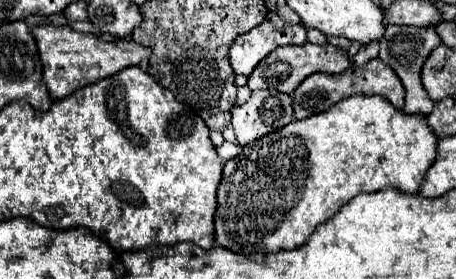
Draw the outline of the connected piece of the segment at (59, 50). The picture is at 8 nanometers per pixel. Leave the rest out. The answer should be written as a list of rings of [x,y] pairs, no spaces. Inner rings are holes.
[[[36,25],[30,29],[32,37],[38,41],[38,53],[42,57],[42,79],[48,87],[50,97],[64,99],[72,91],[106,79],[126,67],[138,65],[142,59],[150,59],[150,49],[134,43],[132,39],[120,41],[104,41],[94,35],[78,33],[70,27],[54,27],[54,25]]]

